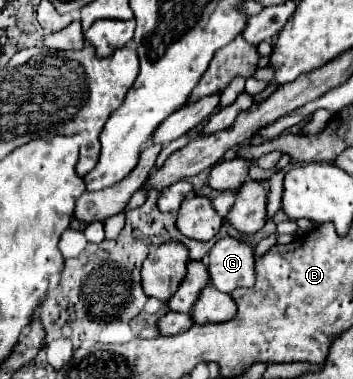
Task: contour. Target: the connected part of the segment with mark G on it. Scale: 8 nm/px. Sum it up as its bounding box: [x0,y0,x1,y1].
[209,236,255,294]

